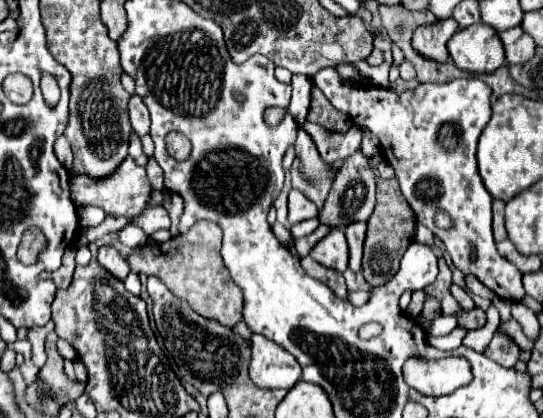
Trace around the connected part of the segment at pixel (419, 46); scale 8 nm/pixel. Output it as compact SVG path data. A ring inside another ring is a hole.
M453 18L447 20L435 20L433 24L423 24L413 32L411 46L415 52L419 52L425 58L437 60L437 62L447 62L449 52L447 52L447 40L459 30Z

